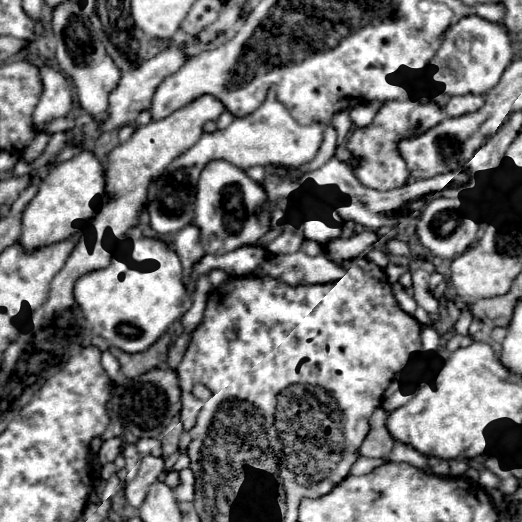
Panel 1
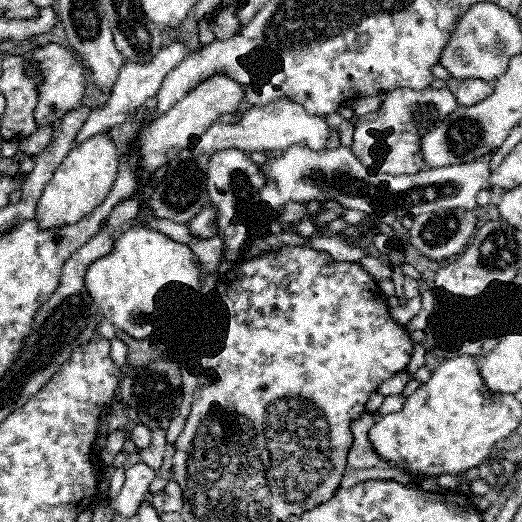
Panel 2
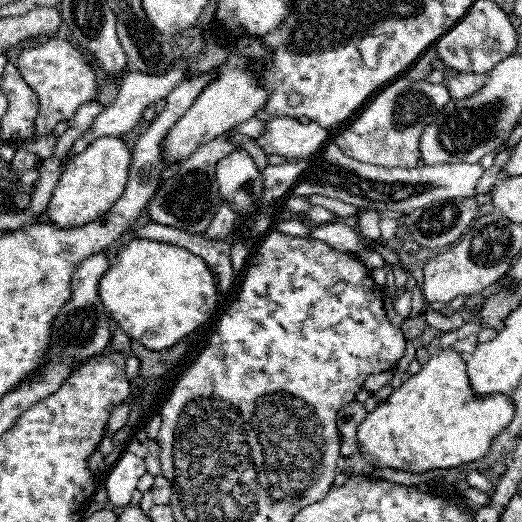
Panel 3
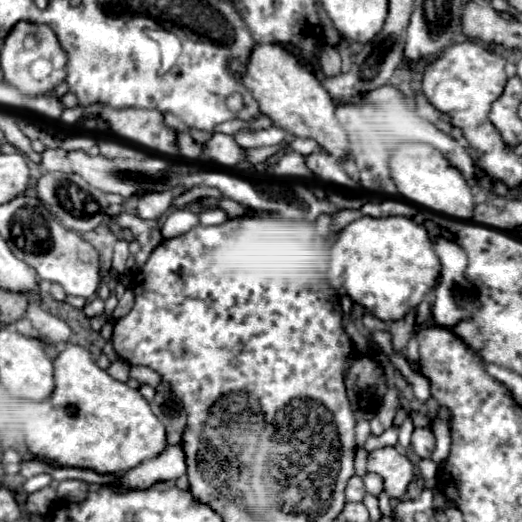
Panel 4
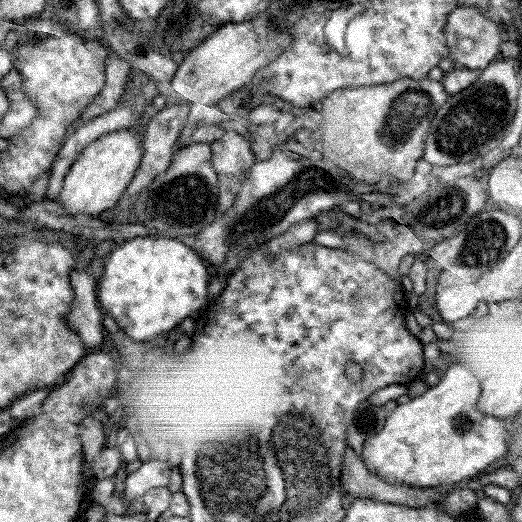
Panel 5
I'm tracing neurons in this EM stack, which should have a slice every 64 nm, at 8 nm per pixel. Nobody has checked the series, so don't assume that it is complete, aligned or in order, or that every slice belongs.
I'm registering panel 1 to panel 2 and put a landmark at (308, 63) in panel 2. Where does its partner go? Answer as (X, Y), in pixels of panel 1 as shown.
(297, 75)

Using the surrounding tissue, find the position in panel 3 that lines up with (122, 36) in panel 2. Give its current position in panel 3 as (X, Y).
(130, 42)

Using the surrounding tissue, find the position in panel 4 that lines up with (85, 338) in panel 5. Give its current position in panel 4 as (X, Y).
(453, 315)

